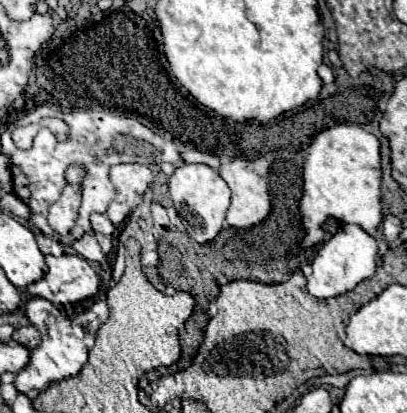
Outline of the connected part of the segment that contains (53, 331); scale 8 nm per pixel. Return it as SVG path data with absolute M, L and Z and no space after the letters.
M34 297L26 303L26 317L28 321L40 331L40 337L42 337L42 343L40 347L32 349L30 351L30 363L26 369L22 369L18 375L16 375L16 389L18 393L30 393L32 389L36 391L44 391L48 389L50 383L54 381L60 381L60 379L66 379L70 375L76 375L82 365L86 363L88 359L88 349L84 345L84 337L86 337L86 329L74 321L70 321L66 315L62 315L50 301L42 299L42 297Z

